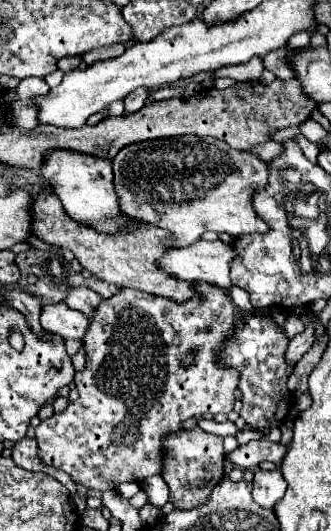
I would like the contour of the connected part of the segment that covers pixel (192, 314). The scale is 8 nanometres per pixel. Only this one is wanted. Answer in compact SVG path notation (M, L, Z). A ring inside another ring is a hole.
M195 282L195 286L209 288L209 302L195 300L187 302L187 306L179 306L163 296L123 288L119 294L99 304L99 310L83 336L87 364L73 378L79 398L69 402L63 412L53 414L35 428L39 444L37 456L45 466L67 472L75 484L81 484L87 490L95 488L105 492L115 490L123 482L143 482L149 476L161 474L165 454L163 440L181 430L185 420L199 418L203 414L229 414L233 410L241 374L235 368L219 366L219 354L233 334L235 306L225 290L205 282ZM195 348L203 350L203 354L195 354L193 364L185 368L181 358Z

